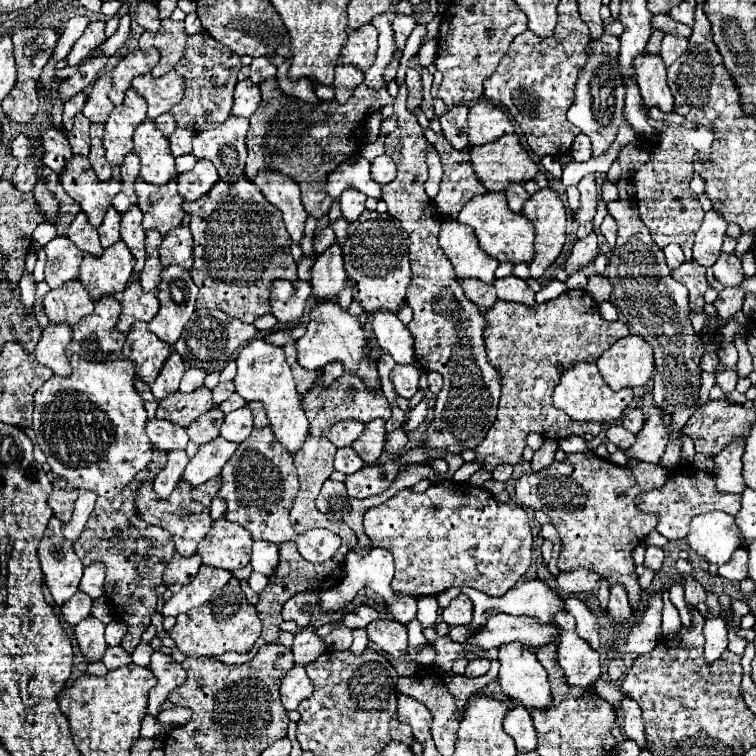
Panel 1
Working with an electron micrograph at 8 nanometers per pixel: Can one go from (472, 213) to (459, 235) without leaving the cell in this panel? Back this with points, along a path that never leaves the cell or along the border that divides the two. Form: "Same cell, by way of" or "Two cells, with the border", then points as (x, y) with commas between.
Two cells, with the border (457, 219), (460, 224), (473, 228), (476, 238), (480, 243), (480, 248), (499, 263)

